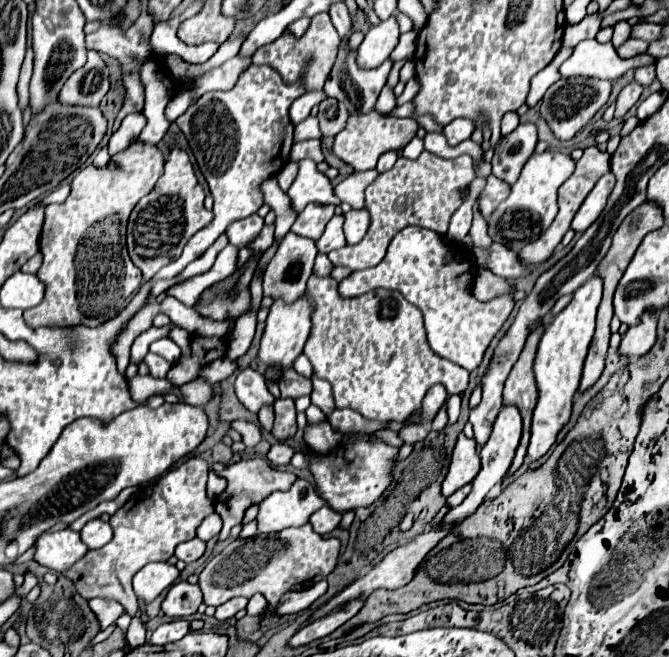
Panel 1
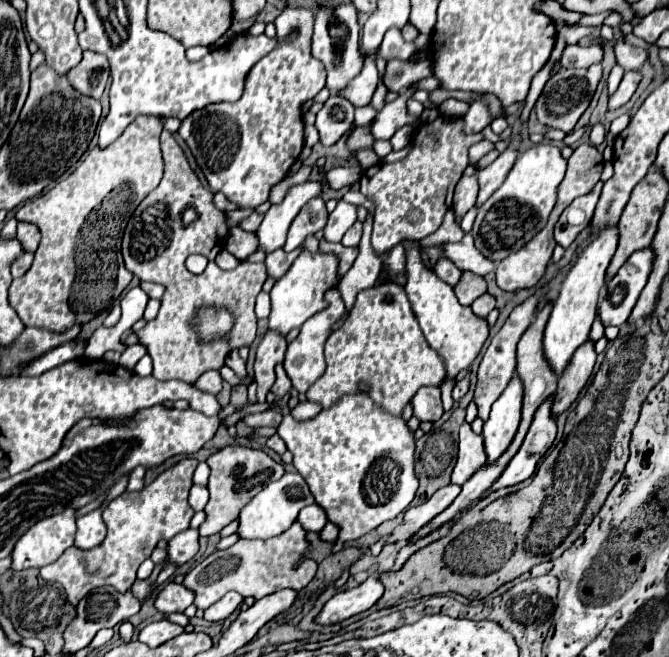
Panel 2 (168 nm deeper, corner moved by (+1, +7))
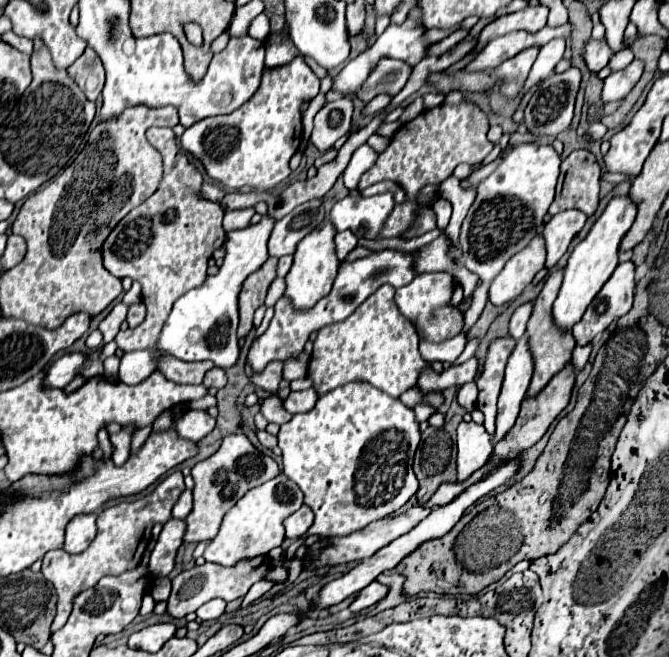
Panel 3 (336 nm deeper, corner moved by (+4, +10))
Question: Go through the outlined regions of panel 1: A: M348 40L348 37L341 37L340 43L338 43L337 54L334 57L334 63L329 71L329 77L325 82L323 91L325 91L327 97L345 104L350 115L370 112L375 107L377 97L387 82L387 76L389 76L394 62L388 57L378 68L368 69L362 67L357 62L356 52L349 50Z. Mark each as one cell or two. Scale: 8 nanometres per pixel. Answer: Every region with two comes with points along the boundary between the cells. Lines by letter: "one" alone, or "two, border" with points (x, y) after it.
A: one

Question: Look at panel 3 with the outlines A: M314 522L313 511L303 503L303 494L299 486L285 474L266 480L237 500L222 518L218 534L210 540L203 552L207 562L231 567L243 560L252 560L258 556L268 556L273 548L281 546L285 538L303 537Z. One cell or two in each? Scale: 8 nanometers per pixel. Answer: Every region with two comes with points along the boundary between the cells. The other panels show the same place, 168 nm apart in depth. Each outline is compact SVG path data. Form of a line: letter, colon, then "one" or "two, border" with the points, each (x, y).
A: two, border (303, 505), (282, 523), (285, 537)

